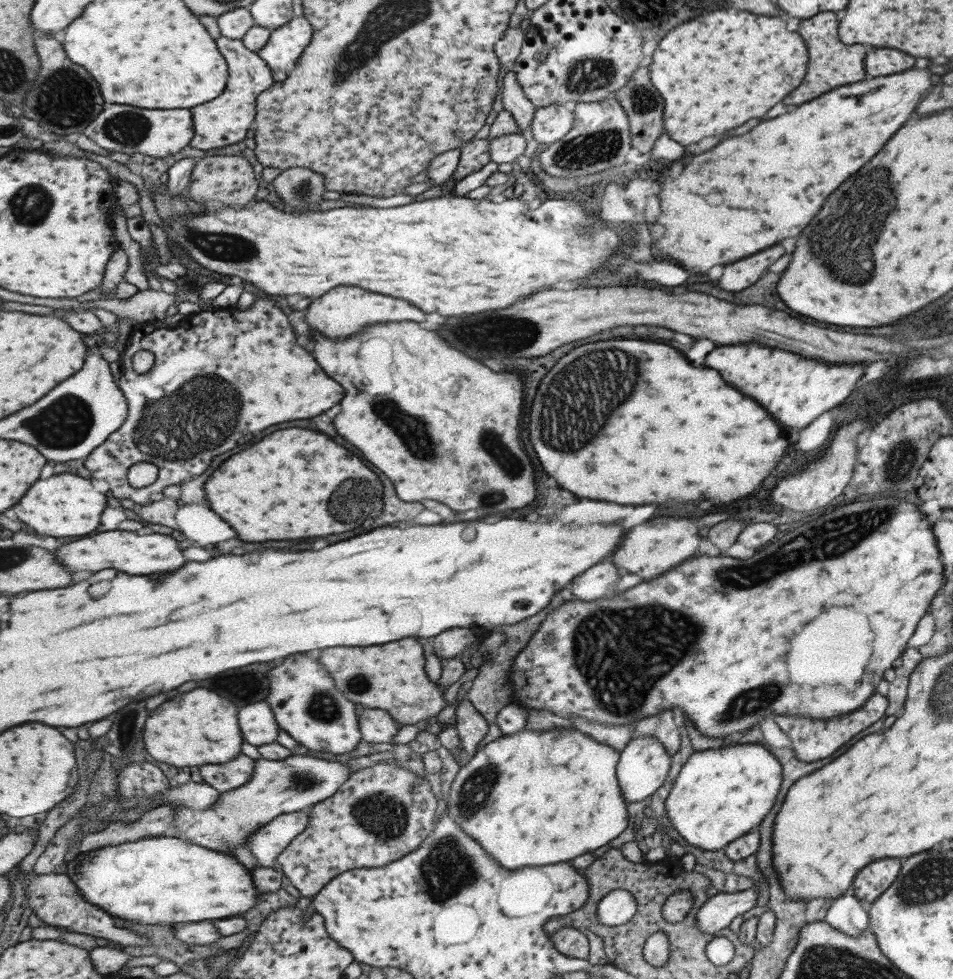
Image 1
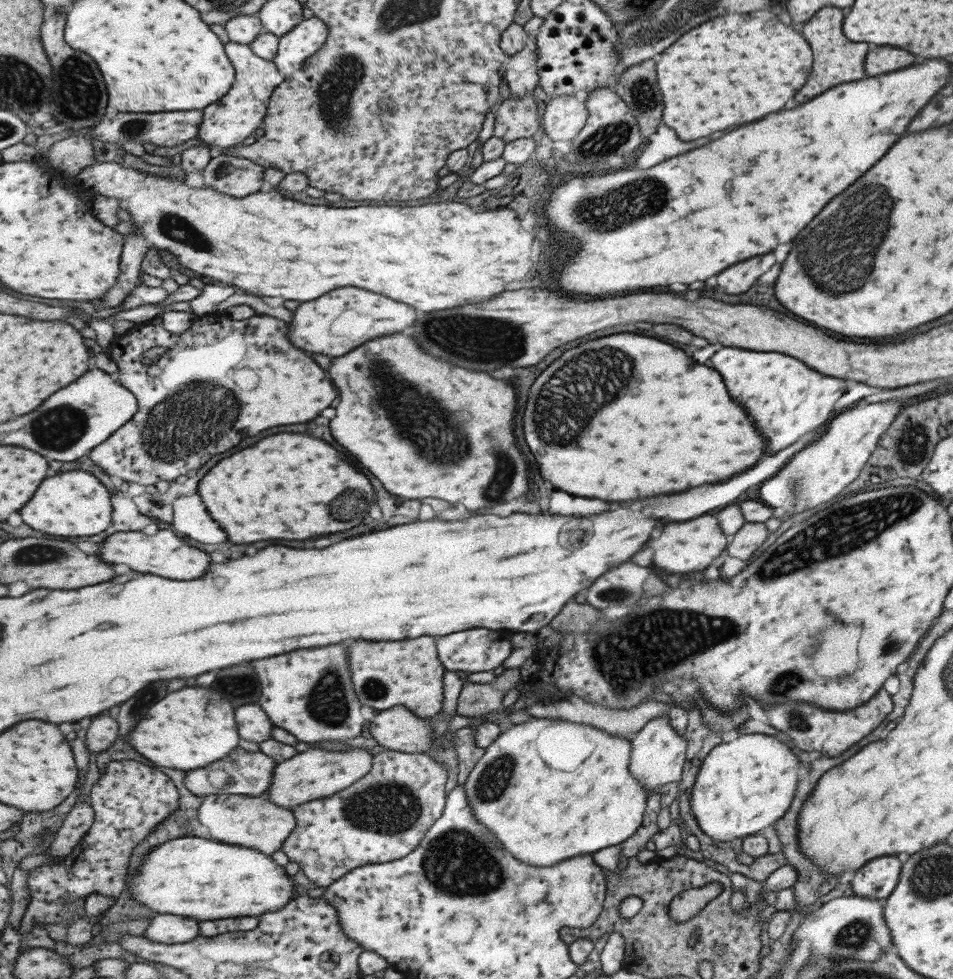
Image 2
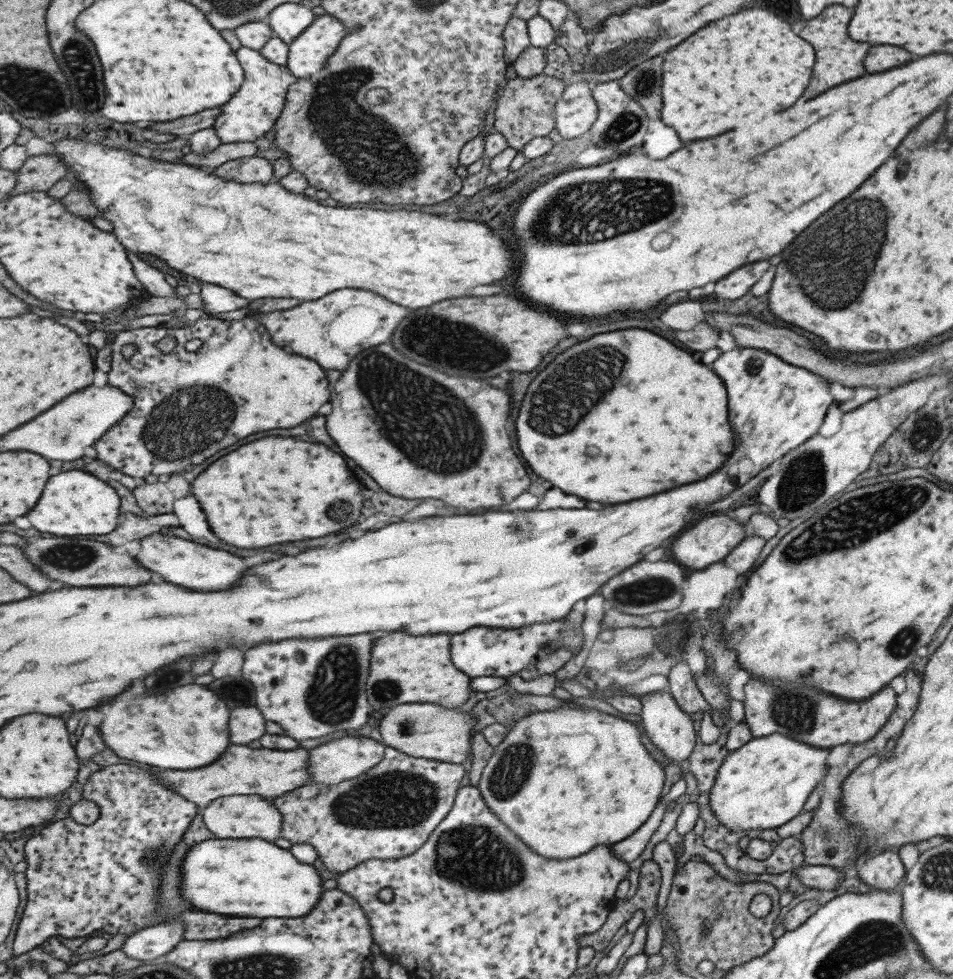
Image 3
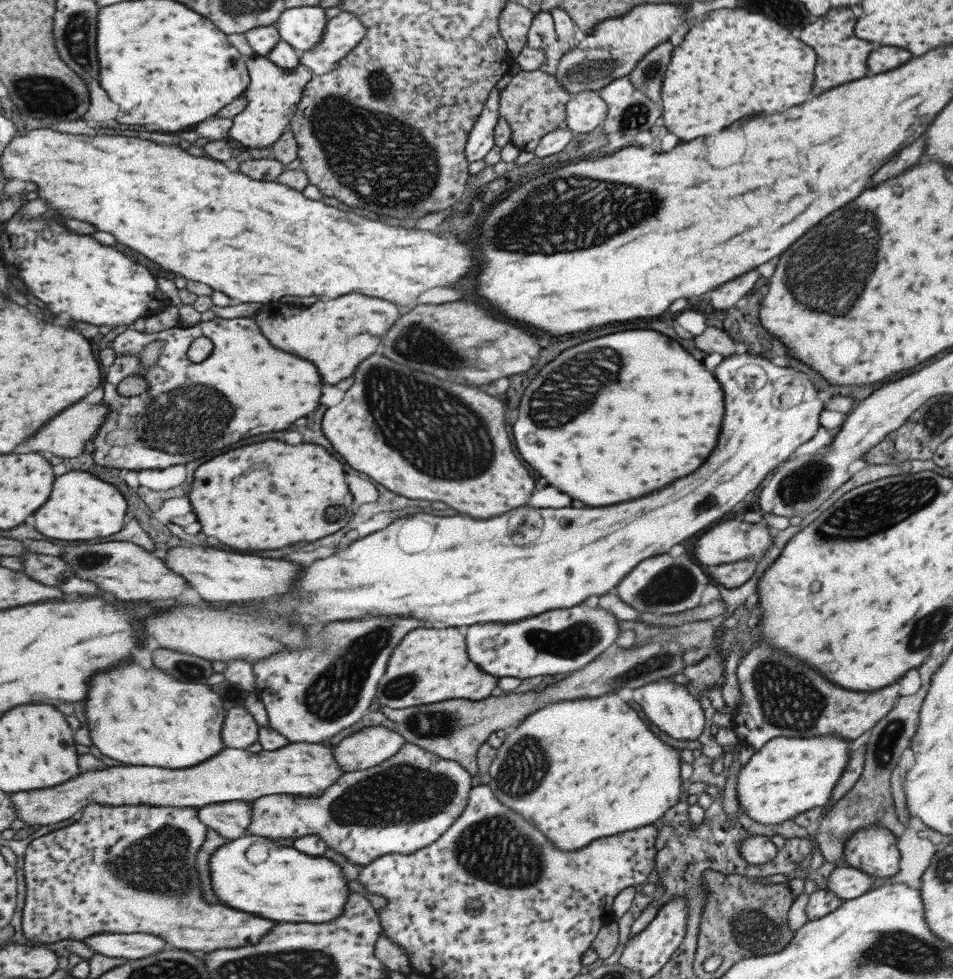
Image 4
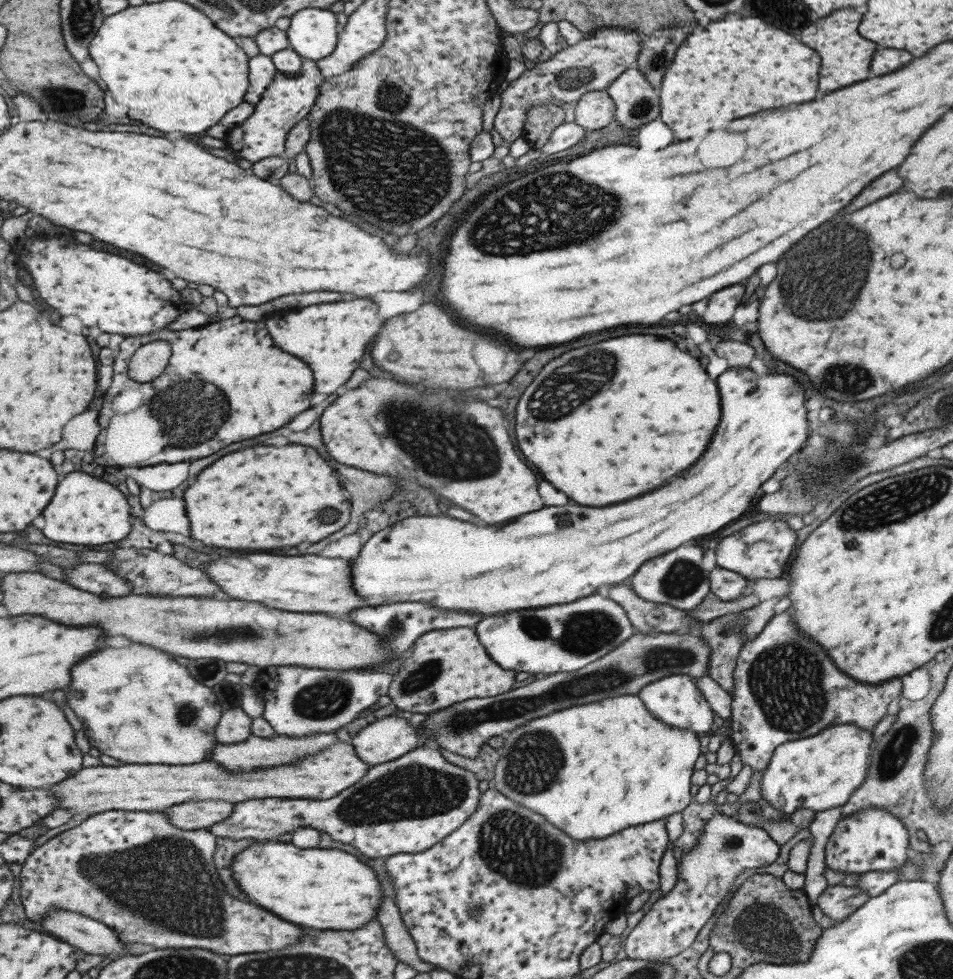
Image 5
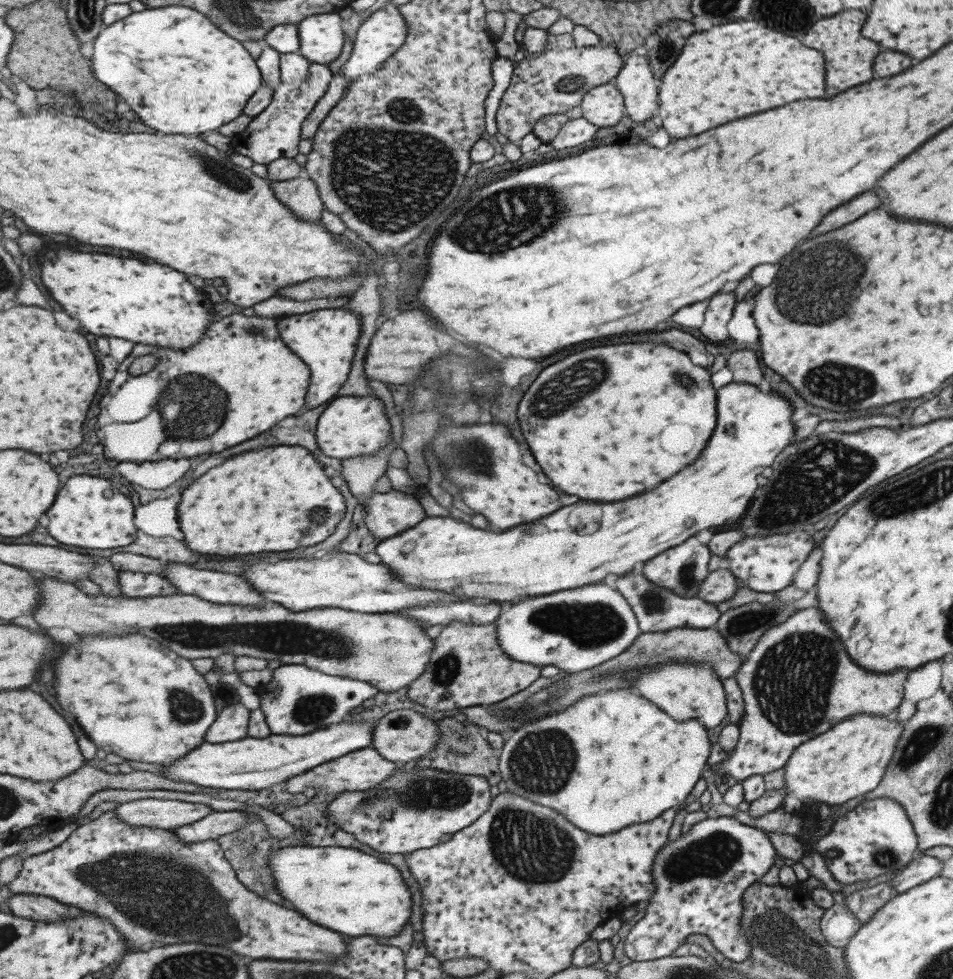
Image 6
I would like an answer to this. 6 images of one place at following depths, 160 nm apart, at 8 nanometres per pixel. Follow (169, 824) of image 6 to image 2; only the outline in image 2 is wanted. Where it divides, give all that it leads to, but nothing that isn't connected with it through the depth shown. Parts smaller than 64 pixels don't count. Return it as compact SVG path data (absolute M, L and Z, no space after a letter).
M212 794L203 800L198 810L198 820L208 837L225 844L241 844L247 848L258 848L269 855L282 850L286 840L298 825L291 809L269 801L265 796Z

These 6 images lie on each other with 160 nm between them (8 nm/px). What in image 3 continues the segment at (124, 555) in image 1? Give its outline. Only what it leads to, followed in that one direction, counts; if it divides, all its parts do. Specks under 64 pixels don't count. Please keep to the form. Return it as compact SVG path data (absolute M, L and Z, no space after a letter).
M153 533L140 540L141 550L136 555L143 567L153 571L165 580L179 584L183 588L199 590L199 592L215 592L233 588L243 572L247 570L245 562L239 556L233 556L225 550L215 550L203 544L195 544L189 540L161 533Z

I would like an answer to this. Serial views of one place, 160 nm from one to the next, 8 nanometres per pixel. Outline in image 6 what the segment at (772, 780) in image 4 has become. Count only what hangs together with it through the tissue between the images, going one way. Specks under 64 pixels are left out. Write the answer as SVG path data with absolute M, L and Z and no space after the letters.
M858 714L799 744L782 766L784 797L781 805L784 811L793 814L804 800L834 805L871 792L890 763L903 727L904 723L894 721L892 715Z

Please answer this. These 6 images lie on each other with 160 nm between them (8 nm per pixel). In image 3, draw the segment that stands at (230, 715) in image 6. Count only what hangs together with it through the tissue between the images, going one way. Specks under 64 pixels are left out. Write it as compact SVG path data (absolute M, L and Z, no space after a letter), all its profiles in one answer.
M255 706L235 708L231 716L231 742L233 744L249 744L259 740L265 732L266 716Z

